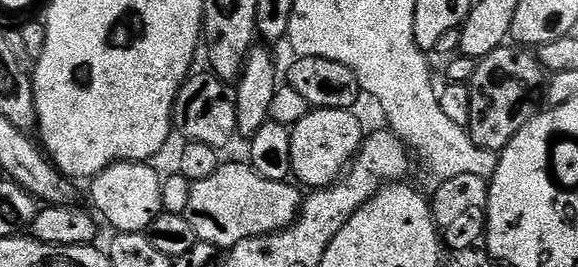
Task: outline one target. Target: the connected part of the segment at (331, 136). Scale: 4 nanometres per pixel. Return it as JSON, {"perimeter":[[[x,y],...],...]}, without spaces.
{"perimeter":[[[312,109],[291,128],[292,143],[288,147],[290,168],[292,167],[293,173],[301,179],[299,182],[305,188],[308,186],[308,189],[323,189],[332,186],[356,158],[360,145],[366,138],[366,130],[364,131],[356,113],[352,109]]]}

